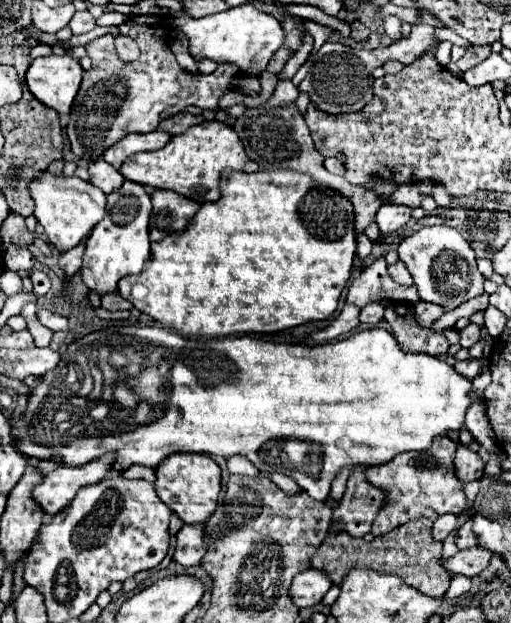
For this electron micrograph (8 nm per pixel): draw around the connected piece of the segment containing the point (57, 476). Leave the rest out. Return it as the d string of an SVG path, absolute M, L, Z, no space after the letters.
M110 453L80 467L58 467L32 489L32 499L46 515L62 511L84 485L110 477Z

